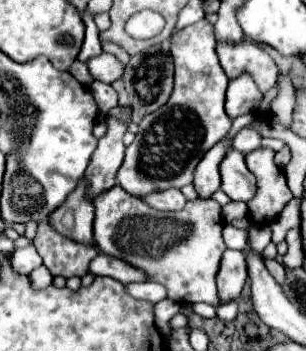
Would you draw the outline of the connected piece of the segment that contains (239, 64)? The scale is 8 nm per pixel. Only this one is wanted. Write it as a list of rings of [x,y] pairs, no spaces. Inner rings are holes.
[[[247,39],[239,43],[219,42],[216,52],[220,65],[229,79],[237,77],[242,72],[248,72],[252,74],[262,94],[266,94],[274,86],[278,68],[261,45]]]

